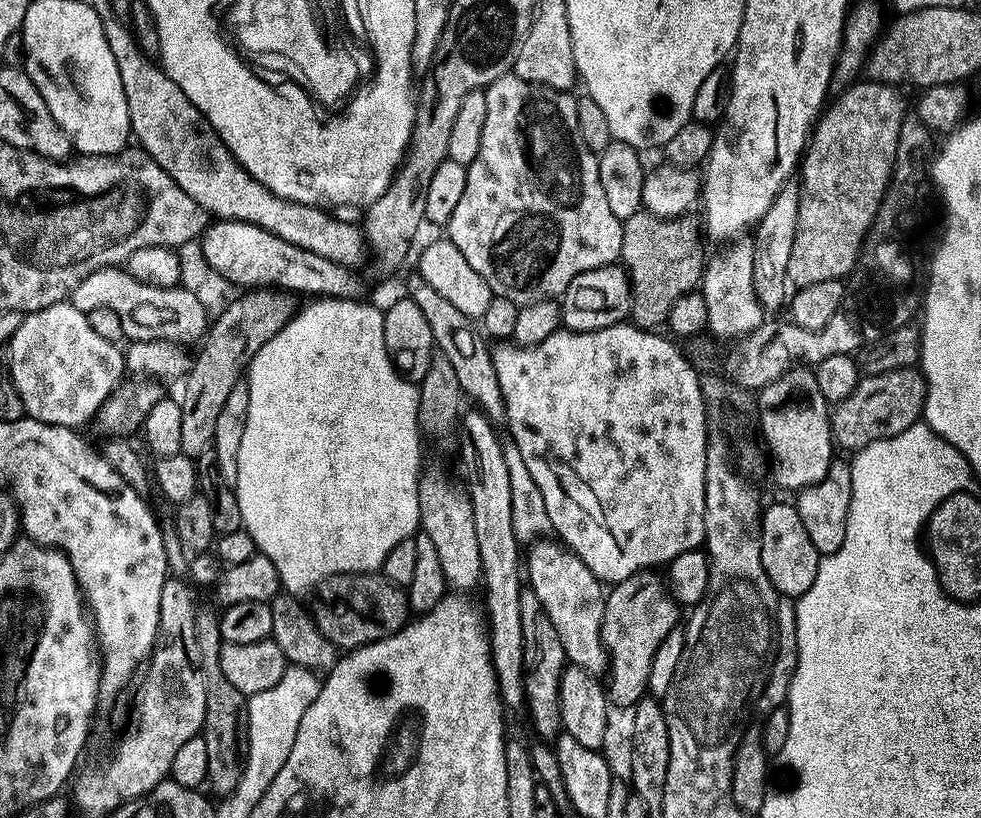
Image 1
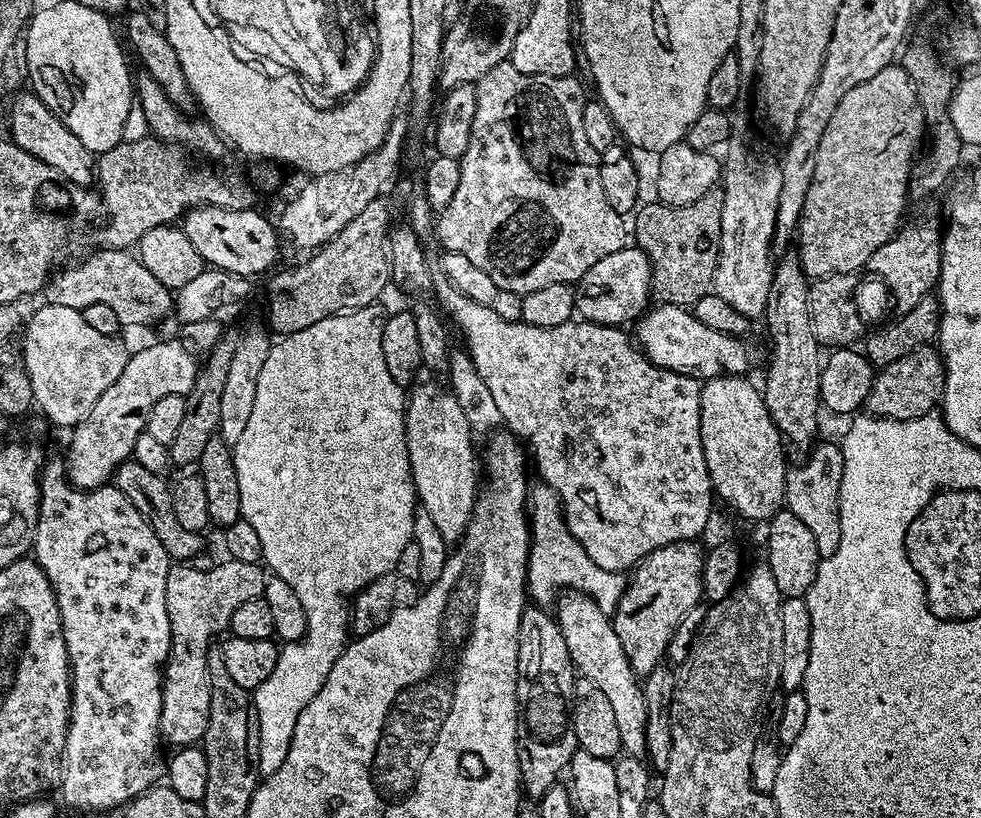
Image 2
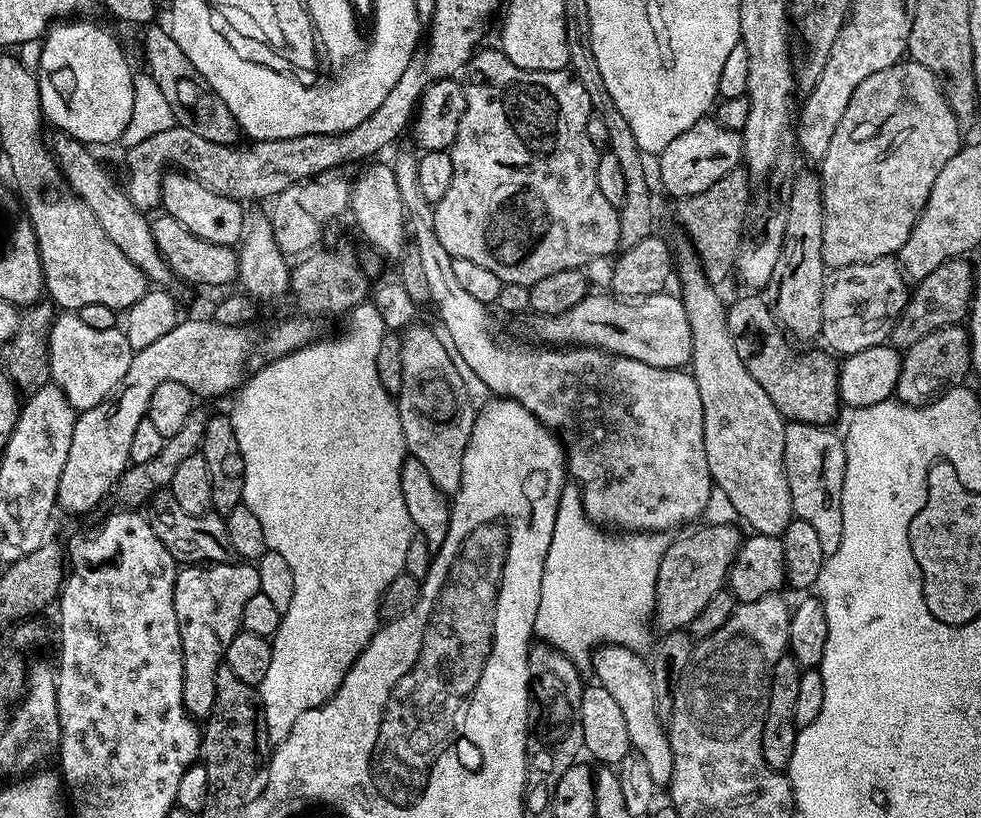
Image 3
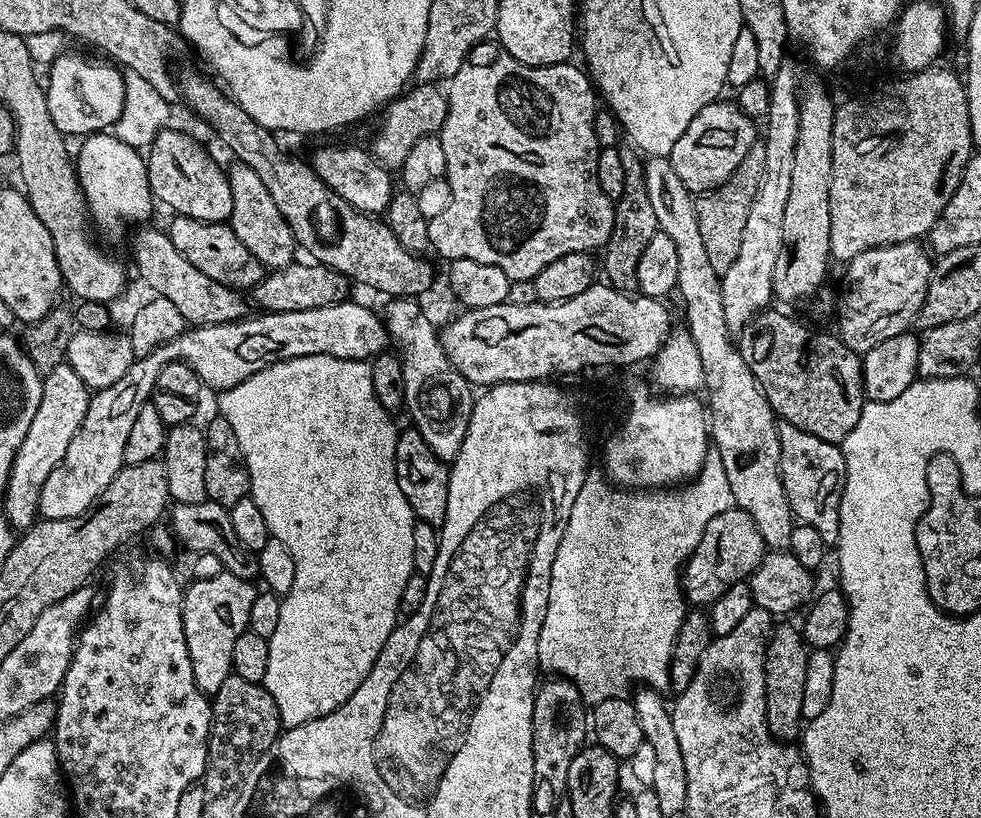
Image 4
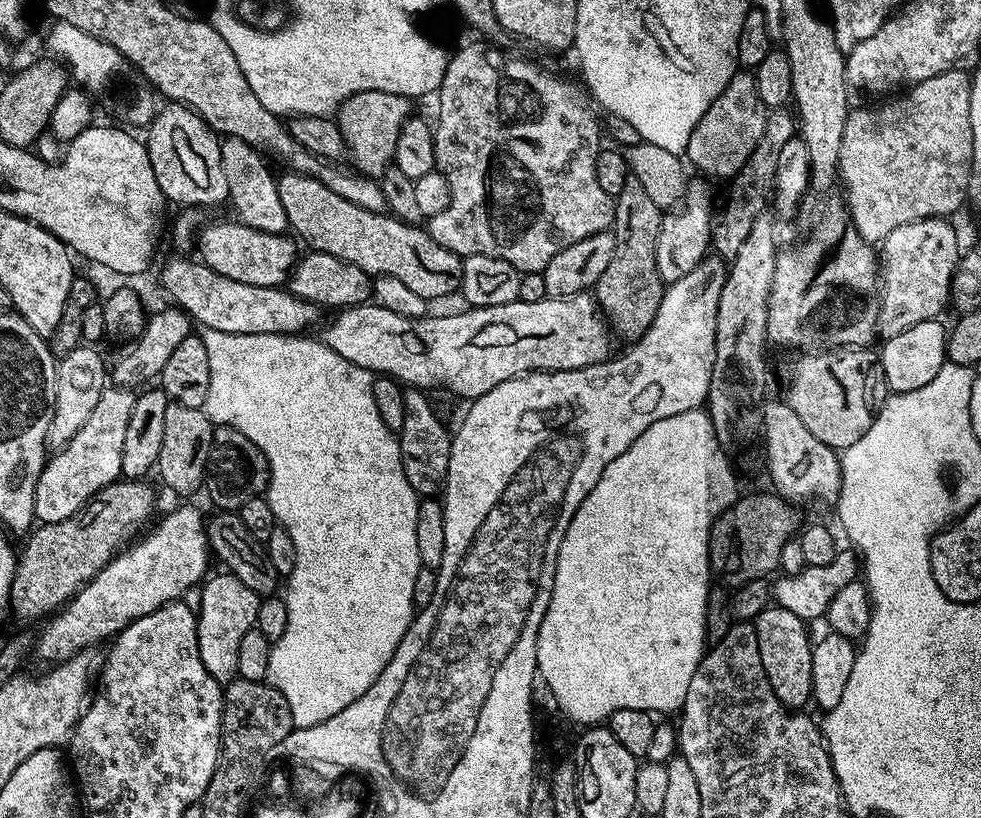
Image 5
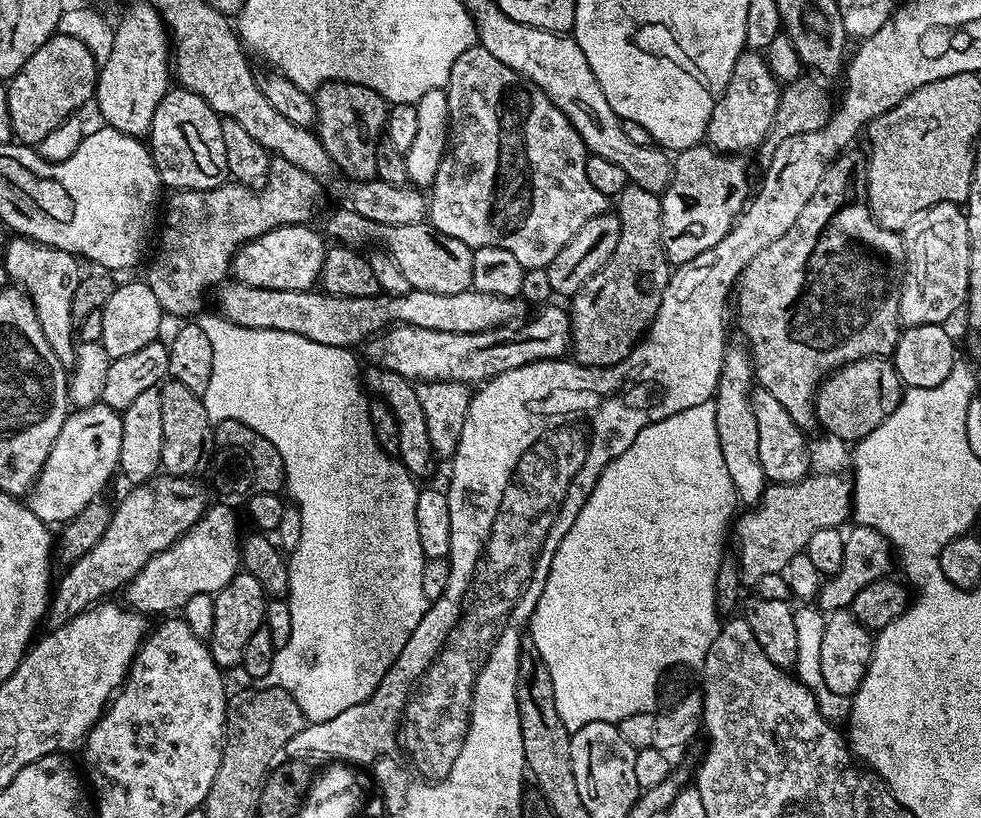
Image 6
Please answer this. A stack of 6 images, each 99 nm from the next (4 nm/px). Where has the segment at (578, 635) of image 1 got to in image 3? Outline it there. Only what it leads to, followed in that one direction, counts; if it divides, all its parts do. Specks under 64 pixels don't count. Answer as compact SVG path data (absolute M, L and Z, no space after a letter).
M601 646L596 649L590 661L590 668L591 671L596 671L595 683L602 685L617 700L618 706L622 709L632 747L638 754L642 754L654 784L656 786L671 784L674 774L674 754L668 741L665 721L661 720L658 714L651 663L641 653L633 652L631 648Z

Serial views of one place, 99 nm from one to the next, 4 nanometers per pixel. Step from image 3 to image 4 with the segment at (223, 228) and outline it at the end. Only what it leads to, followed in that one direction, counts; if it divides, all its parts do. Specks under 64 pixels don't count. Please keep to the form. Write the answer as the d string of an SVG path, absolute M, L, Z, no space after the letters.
M173 126L163 129L146 152L148 181L153 197L177 216L202 222L223 224L231 214L231 190L227 171L212 161L212 156L192 136Z

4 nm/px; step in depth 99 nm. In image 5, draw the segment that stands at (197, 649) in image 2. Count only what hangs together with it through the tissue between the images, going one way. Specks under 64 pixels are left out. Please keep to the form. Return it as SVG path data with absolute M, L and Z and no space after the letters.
M209 575L202 584L202 604L196 612L198 630L198 654L206 674L214 678L221 686L227 686L238 677L238 646L242 637L256 626L256 615L261 597L250 586L246 586L238 577Z

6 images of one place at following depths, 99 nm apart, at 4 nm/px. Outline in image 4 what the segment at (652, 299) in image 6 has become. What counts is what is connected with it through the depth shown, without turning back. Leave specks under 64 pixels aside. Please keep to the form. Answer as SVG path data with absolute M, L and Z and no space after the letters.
M626 146L620 148L622 158L622 171L626 177L626 190L622 190L619 200L615 201L614 226L603 249L604 264L602 260L602 272L615 287L628 290L633 287L634 277L638 270L638 258L642 258L642 250L650 246L650 238L654 238L657 232L656 219L654 218L654 206L650 203L650 194L646 194L646 182L644 181L644 160L641 153L635 147Z

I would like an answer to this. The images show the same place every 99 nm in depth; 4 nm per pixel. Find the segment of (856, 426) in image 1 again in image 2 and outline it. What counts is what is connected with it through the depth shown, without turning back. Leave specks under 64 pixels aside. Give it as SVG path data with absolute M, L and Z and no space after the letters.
M935 347L916 348L906 358L883 365L875 375L866 408L873 416L913 420L929 415L944 399L944 358Z

